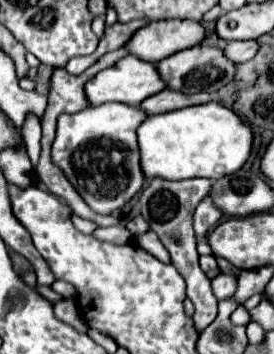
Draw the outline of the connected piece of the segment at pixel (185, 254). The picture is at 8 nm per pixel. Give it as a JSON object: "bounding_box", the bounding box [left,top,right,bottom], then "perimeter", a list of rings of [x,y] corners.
{"bounding_box":[140,178,218,332],"perimeter":[[[156,178],[156,180],[150,180],[148,188],[140,196],[140,214],[150,224],[150,228],[158,234],[158,238],[166,246],[166,250],[170,252],[172,266],[180,272],[180,276],[186,282],[186,296],[196,306],[196,314],[194,314],[196,332],[202,332],[208,324],[212,324],[218,314],[216,296],[212,294],[210,280],[198,266],[196,234],[192,228],[192,214],[194,214],[198,202],[210,192],[210,188],[212,188],[212,182],[206,178],[192,178],[192,180],[178,180],[178,182],[168,182],[168,180]]]}

